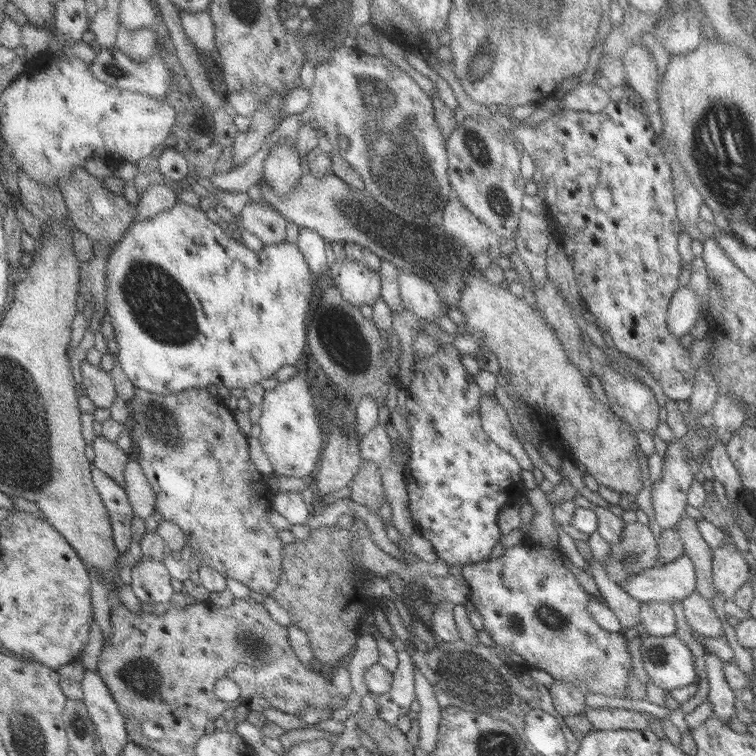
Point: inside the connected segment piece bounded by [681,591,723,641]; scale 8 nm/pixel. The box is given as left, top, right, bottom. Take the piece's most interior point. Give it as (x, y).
(699, 616)

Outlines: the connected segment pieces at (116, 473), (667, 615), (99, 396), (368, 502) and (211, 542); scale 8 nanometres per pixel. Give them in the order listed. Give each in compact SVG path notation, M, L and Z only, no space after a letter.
M99 435L92 441L94 456L91 464L119 486L123 486L123 467L129 453L126 454L115 442L105 440Z
M641 603L639 617L646 637L667 637L676 632L673 610L669 604Z
M81 361L80 365L81 383L79 392L82 393L97 408L109 408L116 399L116 392L111 377L99 367Z
M365 459L347 486L350 488L348 498L375 512L386 500L380 478L378 465Z
M191 388L183 391L181 394L179 392L173 392L165 396L150 395L144 390L136 389L128 406L130 406L133 411L133 415L131 416L132 422L128 430L133 457L138 462L147 484L153 489L154 508L159 512L162 520L179 527L189 548L200 554L200 565L207 565L207 568L214 570L226 580L239 582L239 584L243 584L249 591L251 590L260 594L264 598L267 597L277 587L277 581L279 581L282 559L280 554L284 544L279 541L275 527L267 520L267 512L270 510L271 501L269 498L269 488L267 488L265 476L255 469L251 459L249 459L247 441L245 441L246 436L243 436L238 429L234 421L233 412L227 409L221 399L209 394L206 388Z

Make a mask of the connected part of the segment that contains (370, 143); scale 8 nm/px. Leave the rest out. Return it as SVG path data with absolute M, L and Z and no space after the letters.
M339 46L336 49L333 49L329 53L329 58L326 61L320 62L318 65L315 65L314 75L312 79L312 85L309 91L309 104L300 113L299 116L294 115L291 117L285 117L279 120L279 124L277 124L277 128L267 136L265 142L263 142L262 148L258 151L257 154L253 154L253 156L249 157L249 159L245 160L245 163L239 165L237 168L232 168L229 171L221 172L220 175L215 175L215 178L211 178L211 184L214 187L221 191L228 192L248 192L248 189L254 185L257 185L257 180L261 179L262 176L262 167L263 161L265 161L265 155L269 153L269 149L273 149L275 145L279 143L287 143L287 145L294 145L297 142L297 128L301 127L301 125L312 124L314 127L320 132L320 135L327 139L327 142L331 145L333 153L337 153L355 173L359 176L361 183L364 185L364 190L366 193L376 200L385 210L388 210L391 214L398 216L402 221L411 220L411 224L423 224L423 226L435 226L439 225L441 222L441 215L447 202L447 199L452 195L448 178L447 178L447 156L445 152L444 140L441 133L439 133L439 129L437 129L437 122L435 122L431 98L429 98L405 73L405 71L401 70L398 66L395 66L390 60L387 60L385 57L381 55L368 55L359 51L355 46L344 47Z

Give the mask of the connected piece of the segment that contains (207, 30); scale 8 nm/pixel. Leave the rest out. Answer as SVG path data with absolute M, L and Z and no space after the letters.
M179 11L179 22L185 36L191 41L197 52L209 52L216 48L214 26L208 12Z

